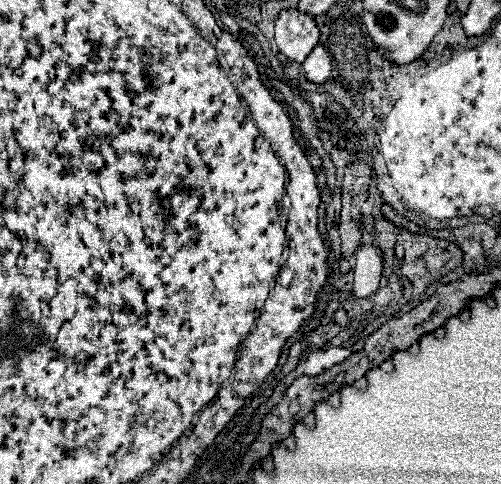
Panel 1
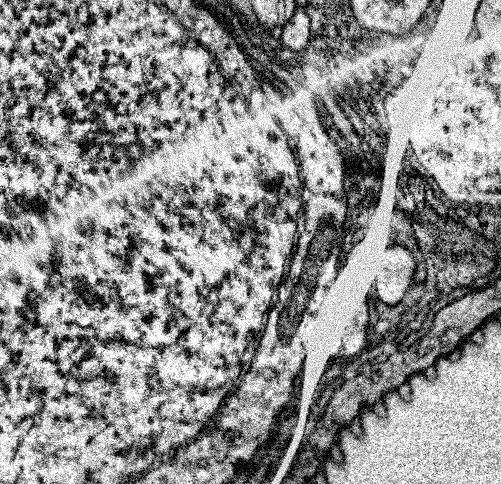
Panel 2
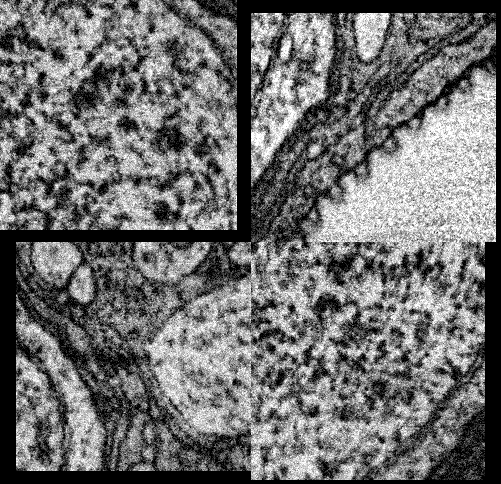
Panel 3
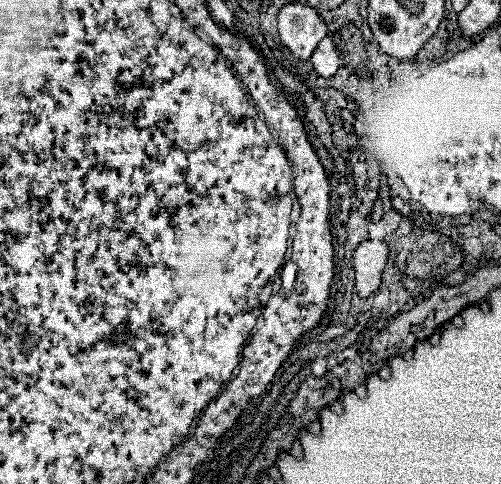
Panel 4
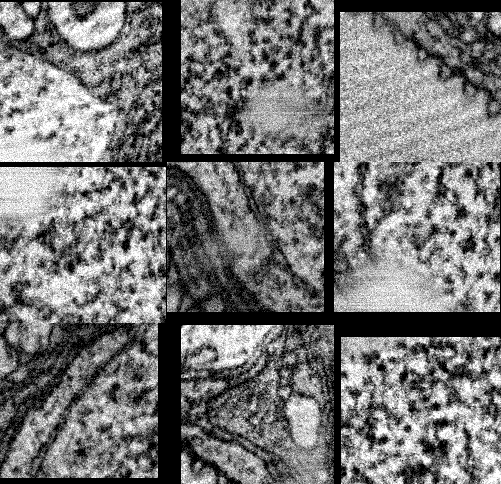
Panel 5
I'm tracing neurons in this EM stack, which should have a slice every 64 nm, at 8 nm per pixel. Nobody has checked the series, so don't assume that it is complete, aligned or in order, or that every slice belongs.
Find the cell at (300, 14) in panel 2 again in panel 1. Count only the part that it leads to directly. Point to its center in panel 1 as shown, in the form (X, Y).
(317, 67)

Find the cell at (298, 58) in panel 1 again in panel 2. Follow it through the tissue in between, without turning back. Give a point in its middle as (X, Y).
(274, 9)

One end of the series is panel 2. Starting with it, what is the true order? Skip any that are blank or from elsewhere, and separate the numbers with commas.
2, 5, 3, 4, 1

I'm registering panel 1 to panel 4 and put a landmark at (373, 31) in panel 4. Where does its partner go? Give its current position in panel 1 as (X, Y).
(371, 29)

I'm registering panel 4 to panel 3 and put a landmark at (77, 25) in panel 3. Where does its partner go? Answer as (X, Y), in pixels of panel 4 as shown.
(102, 29)

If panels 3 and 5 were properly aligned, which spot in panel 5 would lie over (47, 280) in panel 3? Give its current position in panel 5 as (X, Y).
(36, 360)

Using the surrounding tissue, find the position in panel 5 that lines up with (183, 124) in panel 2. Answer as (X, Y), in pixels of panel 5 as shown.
(121, 435)

